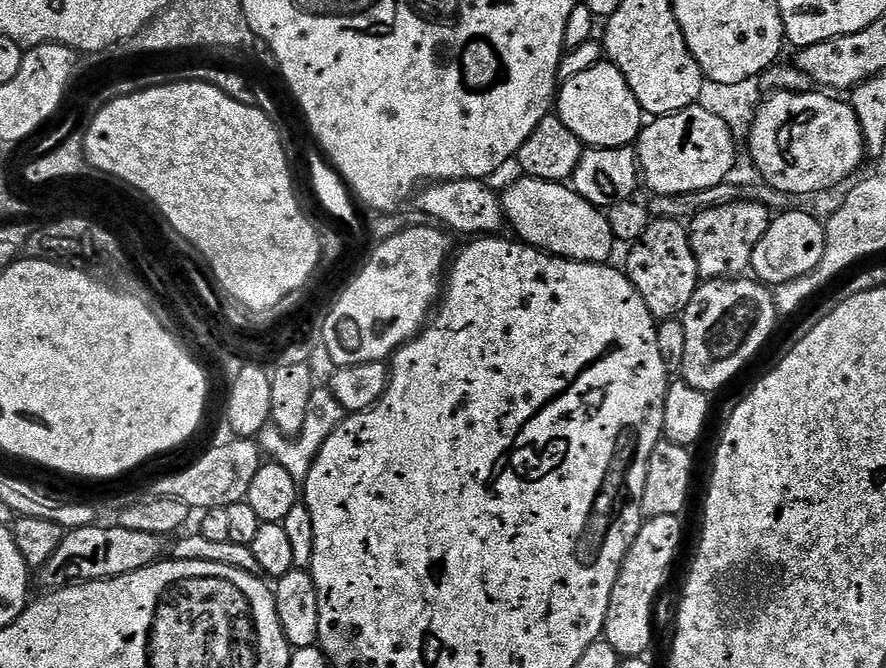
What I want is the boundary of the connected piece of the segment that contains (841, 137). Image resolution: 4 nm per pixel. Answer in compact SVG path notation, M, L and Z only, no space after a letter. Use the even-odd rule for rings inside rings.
M820 90L810 92L771 93L761 103L753 120L752 132L746 141L746 147L752 151L752 160L760 171L759 179L774 190L790 194L793 198L812 196L815 192L828 192L836 188L847 176L852 176L866 160L864 135L851 103L835 100L835 95Z

